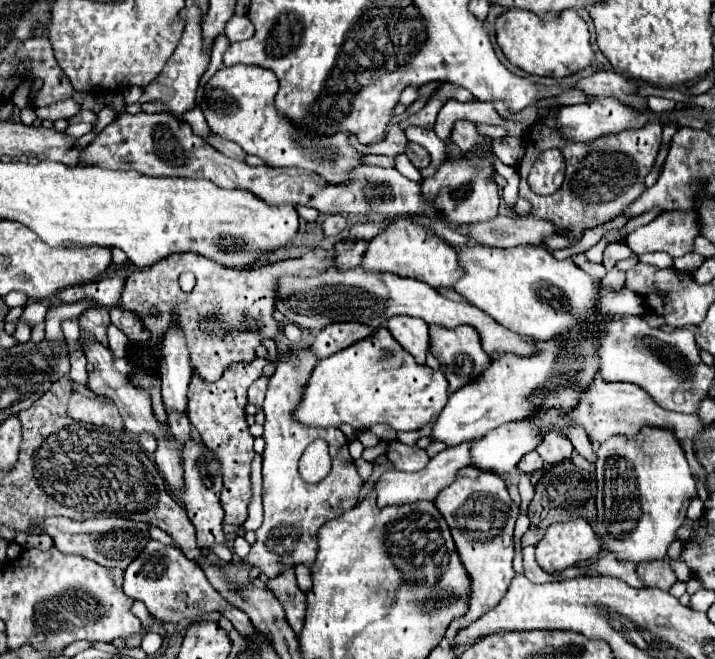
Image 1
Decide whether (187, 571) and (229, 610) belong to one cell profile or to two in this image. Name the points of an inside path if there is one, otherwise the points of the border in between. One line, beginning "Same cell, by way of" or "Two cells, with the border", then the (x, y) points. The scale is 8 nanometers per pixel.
Same cell, by way of (208, 588)

